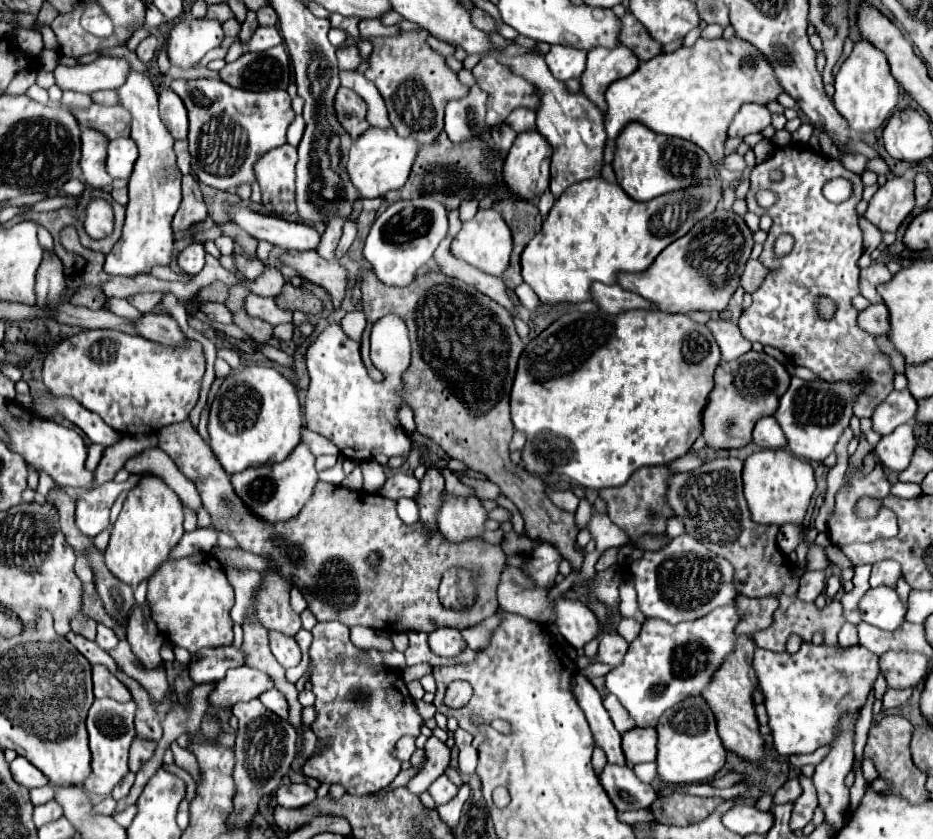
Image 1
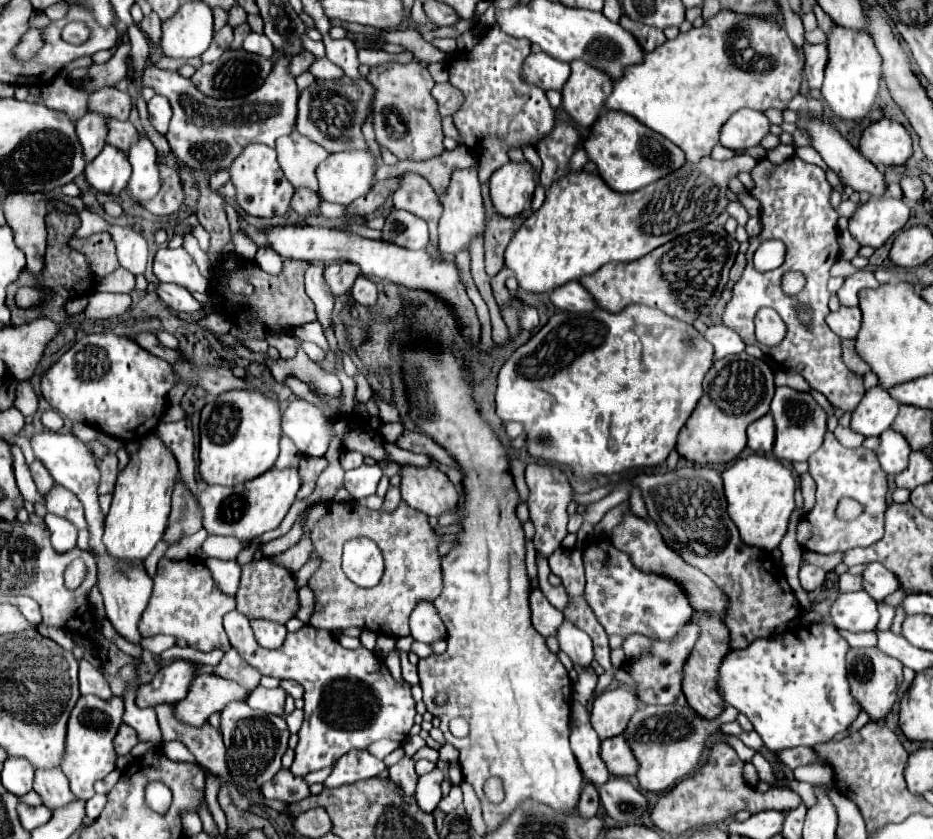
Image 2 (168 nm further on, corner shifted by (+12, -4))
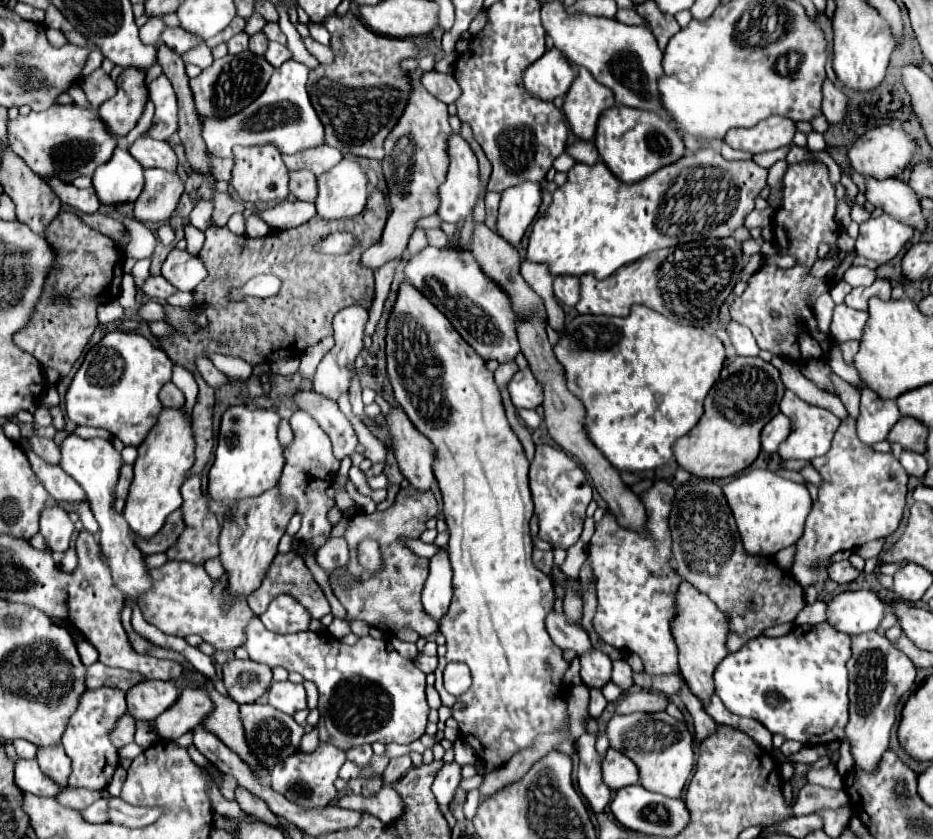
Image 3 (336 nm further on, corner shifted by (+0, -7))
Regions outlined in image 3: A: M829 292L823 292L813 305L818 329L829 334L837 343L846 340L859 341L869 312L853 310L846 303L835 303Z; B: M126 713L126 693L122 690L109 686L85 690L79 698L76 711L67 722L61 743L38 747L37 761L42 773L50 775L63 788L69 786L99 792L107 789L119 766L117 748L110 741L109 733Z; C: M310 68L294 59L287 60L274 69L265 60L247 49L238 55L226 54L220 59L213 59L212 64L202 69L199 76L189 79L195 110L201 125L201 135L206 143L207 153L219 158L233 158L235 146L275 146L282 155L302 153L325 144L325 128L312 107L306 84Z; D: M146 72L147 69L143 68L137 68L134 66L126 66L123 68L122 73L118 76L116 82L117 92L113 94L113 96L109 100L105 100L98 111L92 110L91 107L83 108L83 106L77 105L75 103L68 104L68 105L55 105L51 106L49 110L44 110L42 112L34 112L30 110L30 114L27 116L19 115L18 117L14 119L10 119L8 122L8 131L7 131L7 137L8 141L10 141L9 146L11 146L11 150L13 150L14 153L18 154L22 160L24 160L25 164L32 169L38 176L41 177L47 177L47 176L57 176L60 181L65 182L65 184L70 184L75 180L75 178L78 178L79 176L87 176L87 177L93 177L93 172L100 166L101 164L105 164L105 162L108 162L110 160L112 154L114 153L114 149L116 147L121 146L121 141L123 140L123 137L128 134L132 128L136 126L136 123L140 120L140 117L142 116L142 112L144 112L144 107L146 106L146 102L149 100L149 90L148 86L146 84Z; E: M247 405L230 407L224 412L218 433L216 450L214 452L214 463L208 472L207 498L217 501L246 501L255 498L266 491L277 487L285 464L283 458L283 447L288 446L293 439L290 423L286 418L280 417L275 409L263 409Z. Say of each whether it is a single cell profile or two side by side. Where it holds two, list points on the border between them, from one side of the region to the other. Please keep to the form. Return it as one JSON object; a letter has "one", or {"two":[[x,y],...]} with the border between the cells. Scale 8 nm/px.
{"A":{"two":[[836,303],[831,312],[828,326],[829,333]]},"B":{"two":[[61,742],[70,760],[70,771],[66,778],[68,785]]},"C":{"two":[[275,69],[260,95],[243,109],[226,118],[206,118],[201,121]]},"D":{"two":[[97,111],[106,128],[120,141]]},"E":{"two":[[281,417],[278,421],[276,435],[283,446]]}}

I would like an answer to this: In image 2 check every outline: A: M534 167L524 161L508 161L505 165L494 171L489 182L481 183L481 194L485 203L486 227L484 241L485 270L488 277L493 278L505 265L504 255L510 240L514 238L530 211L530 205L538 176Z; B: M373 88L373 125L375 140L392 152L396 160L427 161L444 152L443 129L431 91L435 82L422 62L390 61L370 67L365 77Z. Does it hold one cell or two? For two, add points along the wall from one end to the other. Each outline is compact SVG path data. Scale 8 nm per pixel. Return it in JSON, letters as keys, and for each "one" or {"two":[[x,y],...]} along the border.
{"A":{"two":[[489,182],[489,196],[493,206],[498,211],[505,215],[525,213]]},"B":"one"}

